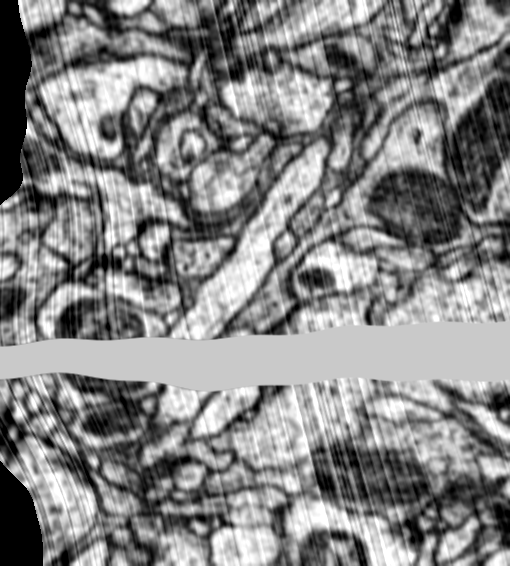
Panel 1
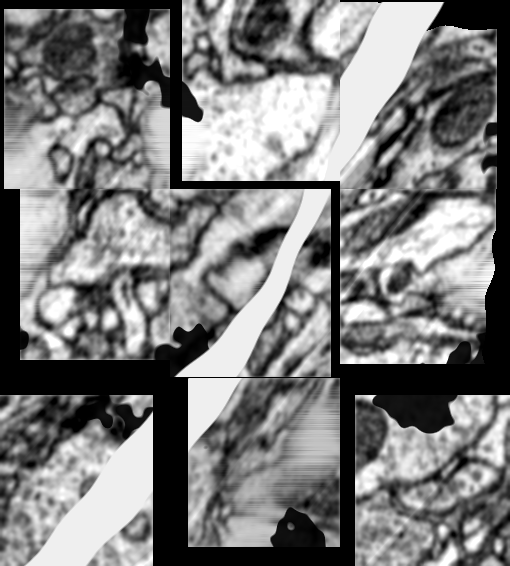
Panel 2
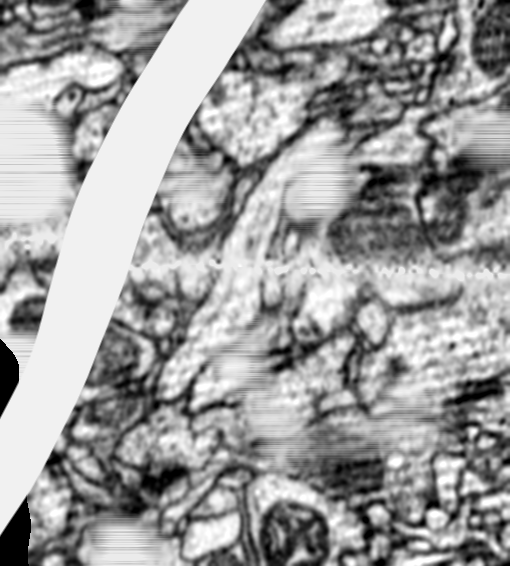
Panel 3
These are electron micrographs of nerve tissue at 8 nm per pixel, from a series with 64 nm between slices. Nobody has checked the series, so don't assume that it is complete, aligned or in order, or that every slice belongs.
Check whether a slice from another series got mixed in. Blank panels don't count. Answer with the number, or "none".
none

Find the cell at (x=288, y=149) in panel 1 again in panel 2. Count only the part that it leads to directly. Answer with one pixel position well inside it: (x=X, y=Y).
(x=118, y=231)

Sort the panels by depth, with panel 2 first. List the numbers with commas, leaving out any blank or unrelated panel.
2, 3, 1

